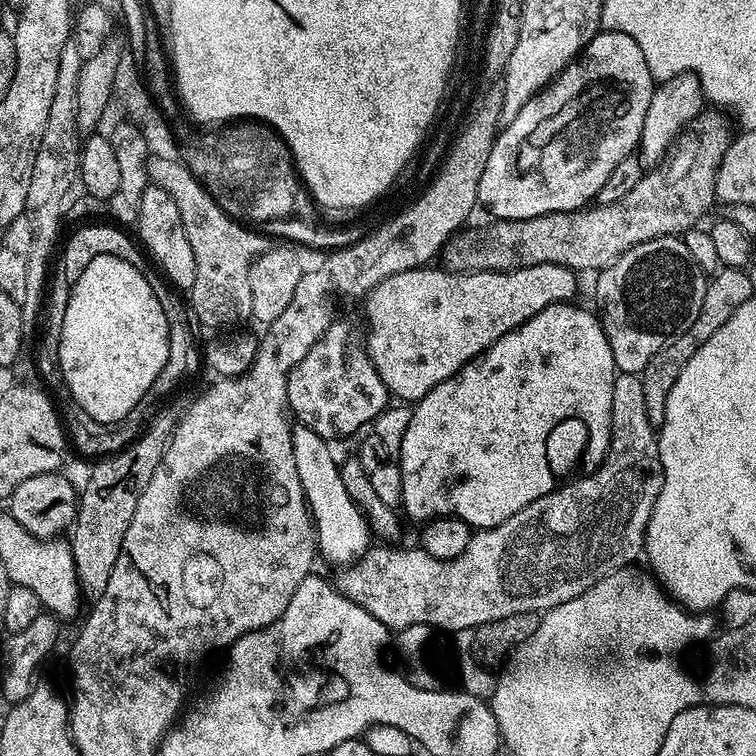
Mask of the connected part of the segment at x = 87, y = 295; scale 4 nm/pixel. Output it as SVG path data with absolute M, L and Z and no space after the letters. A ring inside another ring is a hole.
M110 254L94 258L82 276L72 282L70 302L62 318L58 372L64 375L64 384L72 395L71 403L80 406L98 423L113 425L126 418L162 373L171 354L170 326L163 309L165 301L139 270L137 265Z

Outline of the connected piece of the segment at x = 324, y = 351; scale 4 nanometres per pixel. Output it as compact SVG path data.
M333 319L322 338L310 346L310 354L294 365L288 375L291 415L329 442L335 441L335 436L348 436L370 423L387 406L388 400L388 387L367 354L365 333L348 320Z

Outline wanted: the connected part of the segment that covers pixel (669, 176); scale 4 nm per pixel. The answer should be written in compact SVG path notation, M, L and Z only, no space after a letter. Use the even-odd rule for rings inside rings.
M704 110L700 115L692 121L690 130L685 131L676 139L667 156L660 161L659 164L649 167L644 173L644 177L638 182L638 186L634 186L634 190L630 190L630 194L626 194L626 198L618 198L618 202L610 202L609 204L596 204L595 206L585 206L575 212L551 212L550 214L542 214L534 218L526 218L525 220L501 220L493 219L492 225L485 232L480 232L477 236L464 236L465 234L457 234L444 245L442 249L442 264L447 271L450 272L509 272L512 268L529 268L530 266L538 266L539 264L563 264L570 265L573 272L583 274L583 272L599 273L600 269L608 268L619 256L626 254L626 250L630 250L634 246L638 246L642 242L650 242L659 236L680 236L690 231L701 223L700 219L708 212L708 207L714 204L715 194L715 178L718 174L720 160L726 154L726 150L732 145L734 132L728 129L730 120L723 111L720 110Z

